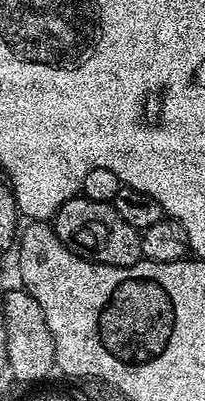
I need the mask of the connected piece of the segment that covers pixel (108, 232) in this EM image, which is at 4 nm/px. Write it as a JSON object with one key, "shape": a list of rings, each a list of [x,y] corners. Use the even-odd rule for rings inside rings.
{"shape":[[[75,197],[54,214],[52,226],[56,237],[72,253],[90,259],[94,263],[131,267],[142,258],[142,237],[135,227],[128,225],[120,213],[109,203]]]}

